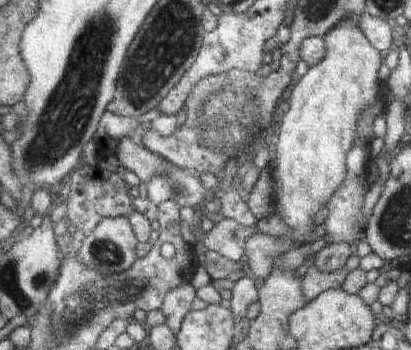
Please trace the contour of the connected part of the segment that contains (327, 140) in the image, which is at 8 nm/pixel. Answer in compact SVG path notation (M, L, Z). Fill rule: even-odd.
M351 16L347 20L343 20L341 24L337 24L335 28L331 28L327 34L323 36L325 40L325 57L315 66L310 67L301 78L293 86L291 94L288 100L289 109L287 112L280 114L279 123L276 125L275 132L273 134L274 139L277 141L277 146L275 150L277 151L277 158L275 158L275 169L277 174L277 180L279 180L279 192L278 198L275 199L276 206L278 207L278 212L280 213L280 219L286 224L288 230L290 231L289 240L297 241L300 245L313 242L313 230L318 225L320 221L320 216L330 199L336 194L335 190L343 184L345 181L345 172L347 172L347 164L345 164L345 158L349 150L355 146L355 140L359 138L359 132L357 132L357 126L359 126L359 120L361 116L369 110L369 106L377 100L377 90L379 90L379 84L377 84L377 70L381 66L381 54L376 50L372 44L369 44L367 36L358 28L357 22L360 21L359 17Z

